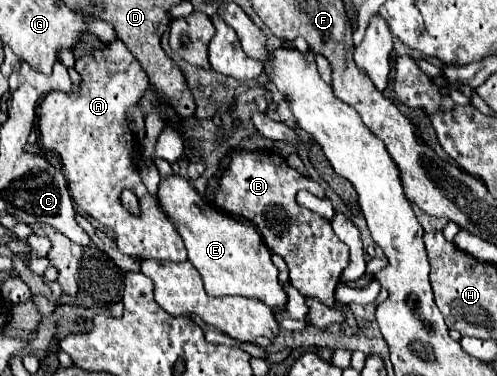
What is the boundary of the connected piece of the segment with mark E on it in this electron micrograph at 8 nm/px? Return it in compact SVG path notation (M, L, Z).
M175 174L159 184L159 200L167 218L181 234L189 262L199 270L209 296L257 298L273 312L285 308L285 290L277 280L277 268L271 262L271 252L253 226L219 214L185 178Z

